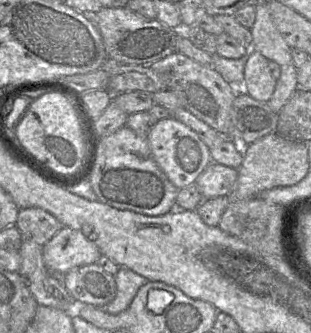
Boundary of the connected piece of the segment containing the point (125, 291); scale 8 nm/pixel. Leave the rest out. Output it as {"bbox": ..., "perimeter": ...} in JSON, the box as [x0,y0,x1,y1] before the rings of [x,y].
{"bbox":[102,267,149,315],"perimeter":[[[120,267],[118,272],[112,276],[114,276],[117,287],[116,296],[102,309],[115,315],[129,307],[138,290],[149,280],[126,267]]]}

